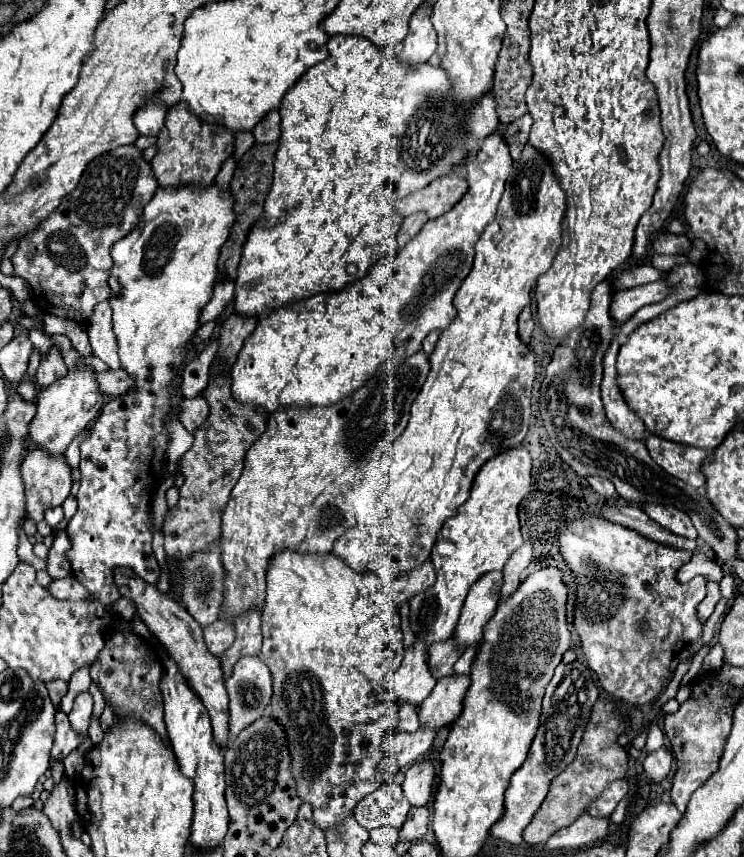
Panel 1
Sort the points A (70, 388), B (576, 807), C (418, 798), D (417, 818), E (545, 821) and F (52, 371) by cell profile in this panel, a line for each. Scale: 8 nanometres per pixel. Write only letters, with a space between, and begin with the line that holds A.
A
B E
C
D
F

